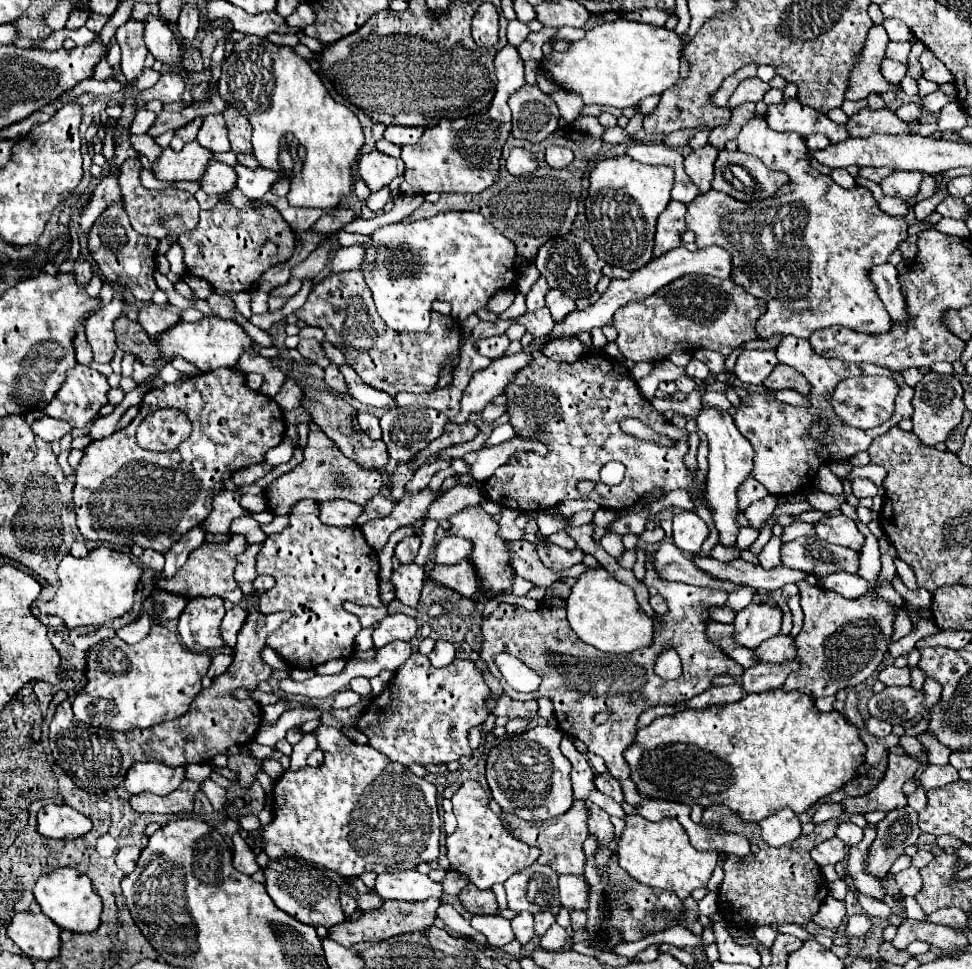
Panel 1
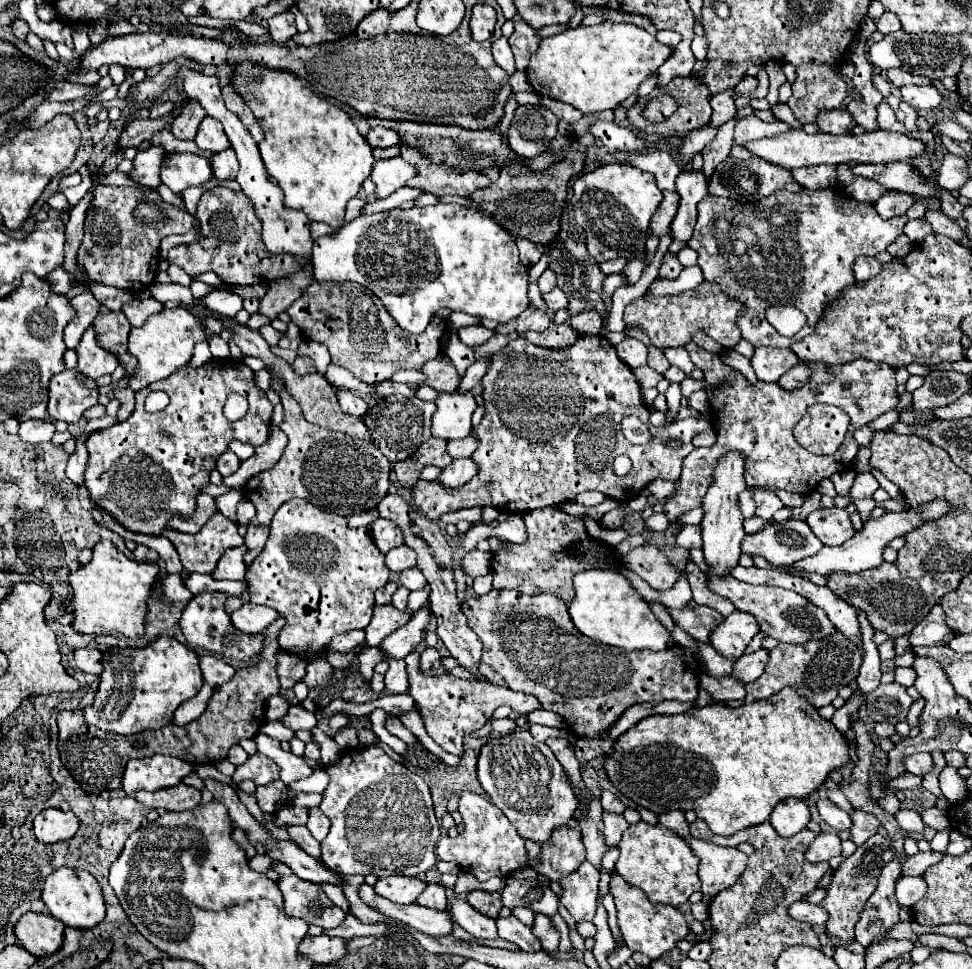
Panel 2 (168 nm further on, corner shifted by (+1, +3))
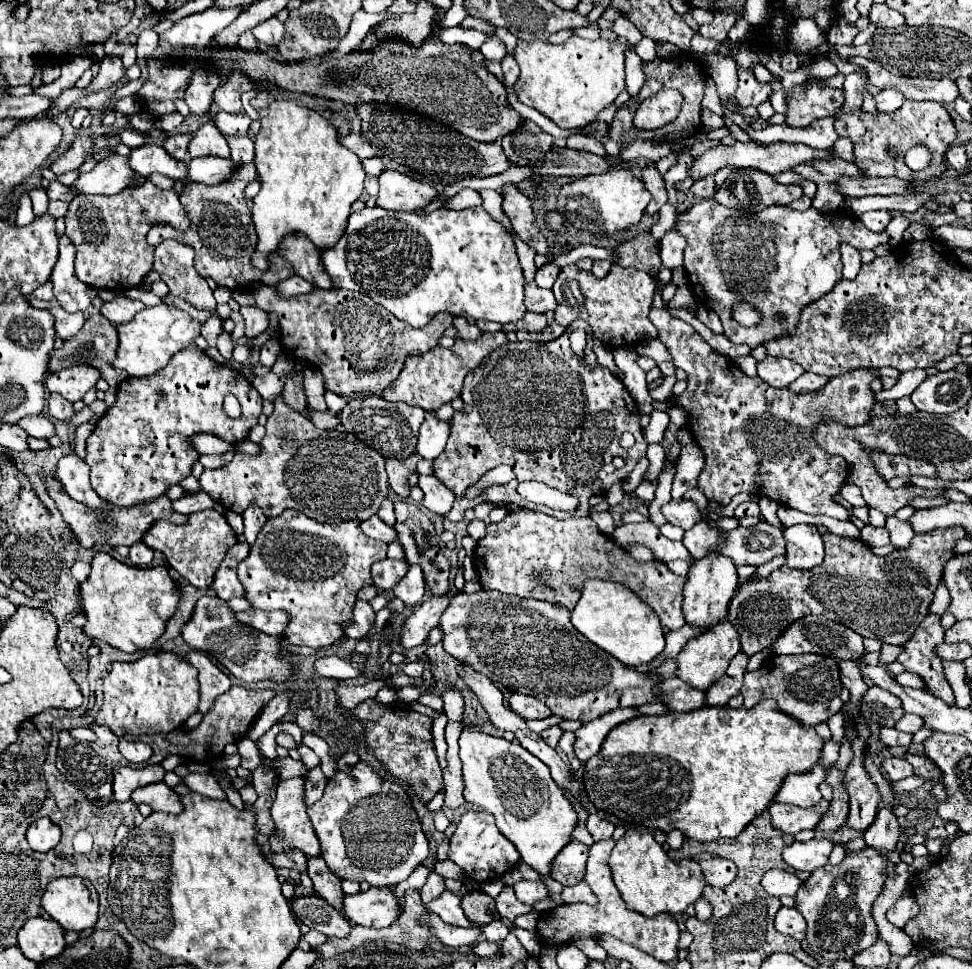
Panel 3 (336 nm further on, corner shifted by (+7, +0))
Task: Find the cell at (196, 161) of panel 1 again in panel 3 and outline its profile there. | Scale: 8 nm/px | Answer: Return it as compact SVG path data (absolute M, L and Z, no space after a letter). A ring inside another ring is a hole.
M113 155L95 165L93 171L81 175L69 191L75 195L117 195L133 181L133 171L127 169L127 157Z

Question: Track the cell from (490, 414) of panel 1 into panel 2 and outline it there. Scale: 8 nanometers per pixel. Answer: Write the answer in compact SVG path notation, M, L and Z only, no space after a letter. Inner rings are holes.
M471 430L469 436L449 442L449 454L451 454L451 458L467 458L475 452L477 446L479 446L479 438L477 438L475 430Z

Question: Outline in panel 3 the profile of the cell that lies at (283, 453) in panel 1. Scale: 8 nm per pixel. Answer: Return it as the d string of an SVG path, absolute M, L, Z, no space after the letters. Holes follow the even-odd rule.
M199 433L197 437L191 437L191 445L195 447L195 451L199 455L221 455L221 453L233 449L231 445L227 445L219 437L207 435L207 433Z

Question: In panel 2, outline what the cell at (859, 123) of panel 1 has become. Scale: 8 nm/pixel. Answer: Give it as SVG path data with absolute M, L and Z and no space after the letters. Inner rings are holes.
M843 108L823 112L817 118L817 124L819 124L821 132L829 132L829 134L849 134L857 126L855 120L851 118L851 112L843 110Z

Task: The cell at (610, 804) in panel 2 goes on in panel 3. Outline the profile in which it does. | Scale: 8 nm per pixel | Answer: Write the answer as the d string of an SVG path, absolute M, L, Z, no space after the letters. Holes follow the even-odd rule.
M597 813L589 815L589 819L587 819L587 831L591 833L595 843L601 841L601 839L609 839L613 835L613 829L615 829L615 825L611 821L599 817Z

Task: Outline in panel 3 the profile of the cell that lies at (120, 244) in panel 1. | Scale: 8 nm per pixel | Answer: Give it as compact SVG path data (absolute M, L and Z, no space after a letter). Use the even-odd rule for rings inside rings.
M145 181L145 185L137 189L123 189L111 197L75 197L65 213L65 235L77 249L77 279L95 289L123 291L129 287L141 287L153 265L153 247L145 241L147 229L151 229L153 223L167 223L183 231L189 227L189 217L173 187L161 189L151 181Z

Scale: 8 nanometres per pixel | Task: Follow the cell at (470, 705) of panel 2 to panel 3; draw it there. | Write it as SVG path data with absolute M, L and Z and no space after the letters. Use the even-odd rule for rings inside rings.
M511 693L509 705L523 719L545 719L545 717L551 715L551 711L549 711L549 707L545 703L541 703L535 697L521 695L521 693Z

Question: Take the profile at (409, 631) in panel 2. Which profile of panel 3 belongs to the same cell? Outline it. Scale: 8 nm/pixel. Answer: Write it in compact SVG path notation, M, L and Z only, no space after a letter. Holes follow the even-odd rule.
M447 593L447 595L435 595L435 597L425 599L425 601L415 609L415 613L407 619L407 623L403 625L401 645L403 645L405 649L423 645L425 639L429 637L429 631L439 625L441 613L447 609L449 601L451 601L451 595L449 595L449 593Z

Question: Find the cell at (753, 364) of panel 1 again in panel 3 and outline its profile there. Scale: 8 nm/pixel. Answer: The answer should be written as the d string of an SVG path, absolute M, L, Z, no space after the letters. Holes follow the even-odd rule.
M767 357L757 365L759 377L763 381L767 381L773 387L787 387L791 385L797 377L801 377L805 371L801 365L797 365L795 361L789 359L775 359L775 357Z

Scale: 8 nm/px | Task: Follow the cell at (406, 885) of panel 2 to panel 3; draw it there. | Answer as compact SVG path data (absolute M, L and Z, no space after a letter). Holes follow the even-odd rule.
M369 889L343 897L343 913L349 921L363 927L383 929L397 921L397 899L389 889Z

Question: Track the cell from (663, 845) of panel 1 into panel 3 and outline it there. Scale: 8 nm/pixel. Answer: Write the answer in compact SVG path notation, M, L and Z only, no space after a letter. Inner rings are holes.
M627 831L613 847L609 867L625 905L645 917L655 917L659 913L683 913L703 895L705 889L705 877L699 863L693 859L685 859L681 863L671 861L651 831Z

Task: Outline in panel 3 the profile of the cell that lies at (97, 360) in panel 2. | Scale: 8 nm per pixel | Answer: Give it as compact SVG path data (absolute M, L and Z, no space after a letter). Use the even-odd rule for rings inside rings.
M75 365L69 369L61 369L57 373L49 373L45 379L45 385L49 391L57 391L61 393L67 401L75 403L79 399L83 399L83 395L95 387L97 379L101 375L97 373L95 367L89 365Z

